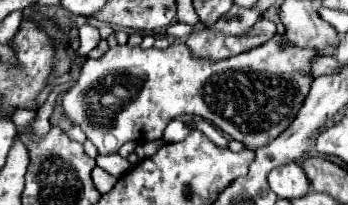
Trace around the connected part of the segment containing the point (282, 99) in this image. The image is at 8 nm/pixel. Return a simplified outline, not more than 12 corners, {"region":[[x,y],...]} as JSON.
{"region":[[118,44],[62,108],[102,156],[186,114],[256,150],[296,118],[316,48],[222,62]]}

